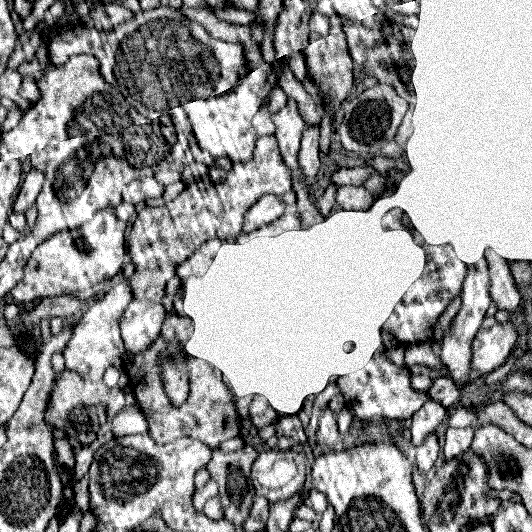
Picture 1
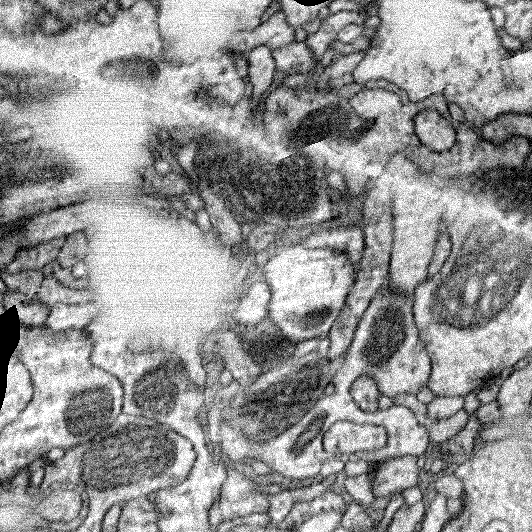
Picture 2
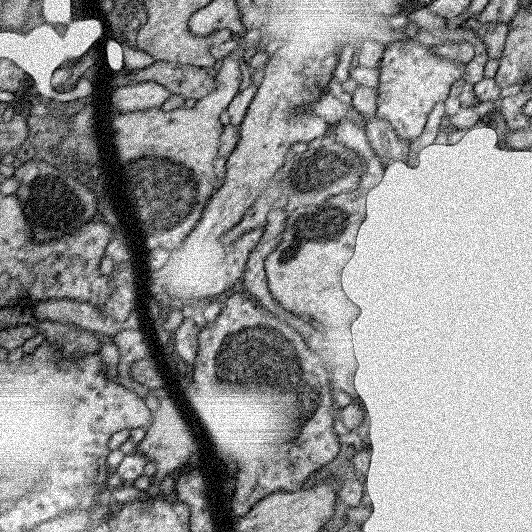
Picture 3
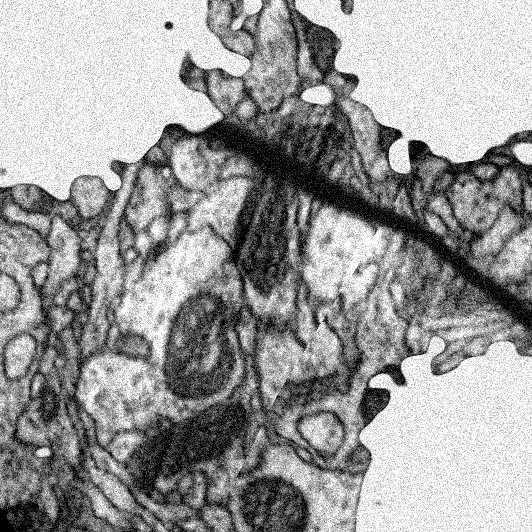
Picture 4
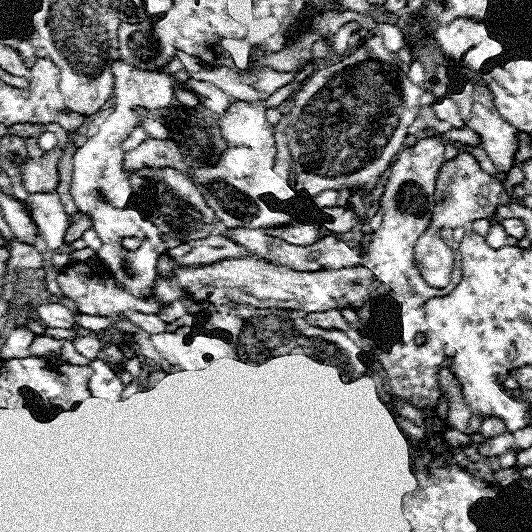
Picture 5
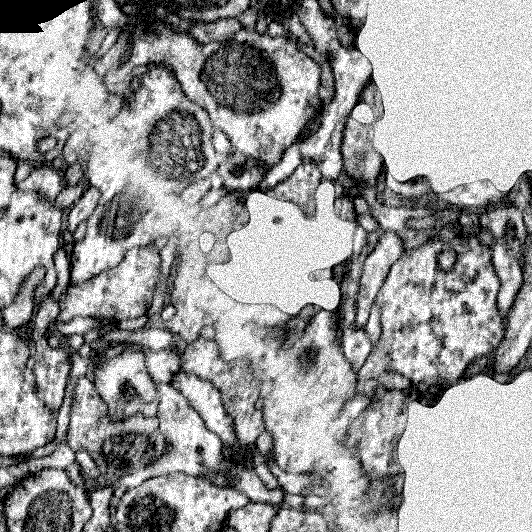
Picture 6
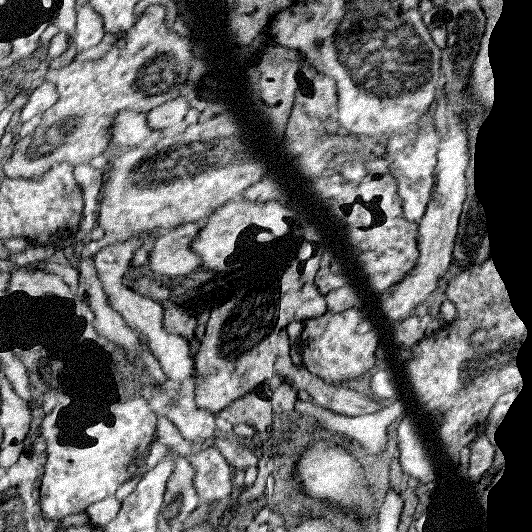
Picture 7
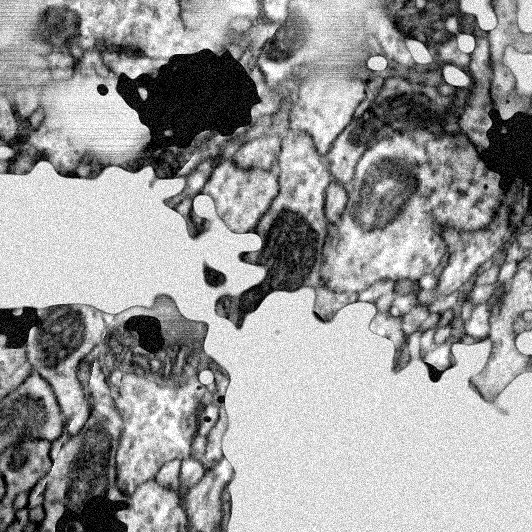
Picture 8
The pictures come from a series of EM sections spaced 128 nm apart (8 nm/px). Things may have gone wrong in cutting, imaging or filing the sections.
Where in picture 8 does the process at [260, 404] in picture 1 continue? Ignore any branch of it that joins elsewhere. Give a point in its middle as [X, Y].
[280, 283]

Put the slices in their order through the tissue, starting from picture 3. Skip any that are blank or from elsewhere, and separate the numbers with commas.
3, 5, 2, 4, 8, 7, 6, 1

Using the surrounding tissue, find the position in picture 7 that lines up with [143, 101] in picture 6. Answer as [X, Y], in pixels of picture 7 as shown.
[140, 28]

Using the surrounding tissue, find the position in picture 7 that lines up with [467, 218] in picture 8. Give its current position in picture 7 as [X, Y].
[387, 269]

